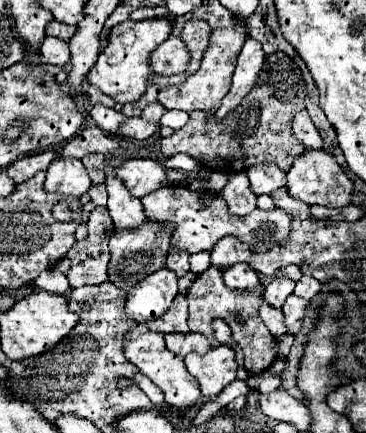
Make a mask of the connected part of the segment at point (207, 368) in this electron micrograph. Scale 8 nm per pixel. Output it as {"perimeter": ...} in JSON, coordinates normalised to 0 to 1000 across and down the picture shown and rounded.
{"perimeter":[[[620,797],[571,806],[560,820],[511,820],[511,857],[544,880],[549,908],[571,921],[598,912],[631,880],[648,875],[648,834],[642,811]]]}

